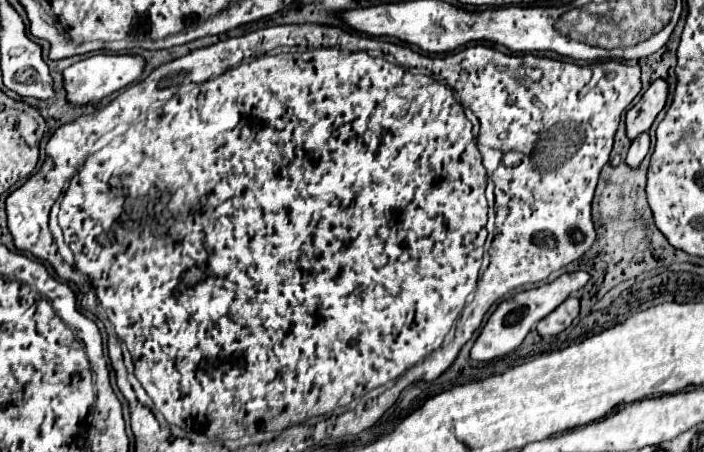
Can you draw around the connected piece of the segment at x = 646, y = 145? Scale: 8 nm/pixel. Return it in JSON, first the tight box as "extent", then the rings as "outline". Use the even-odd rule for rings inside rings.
{"extent":[626,132,650,168],"outline":[[[644,132],[644,134],[640,134],[640,136],[632,142],[630,152],[628,152],[628,158],[626,158],[626,164],[628,164],[630,168],[638,168],[638,166],[642,164],[644,156],[648,154],[648,150],[650,150],[650,136],[648,136],[648,132]]]}

